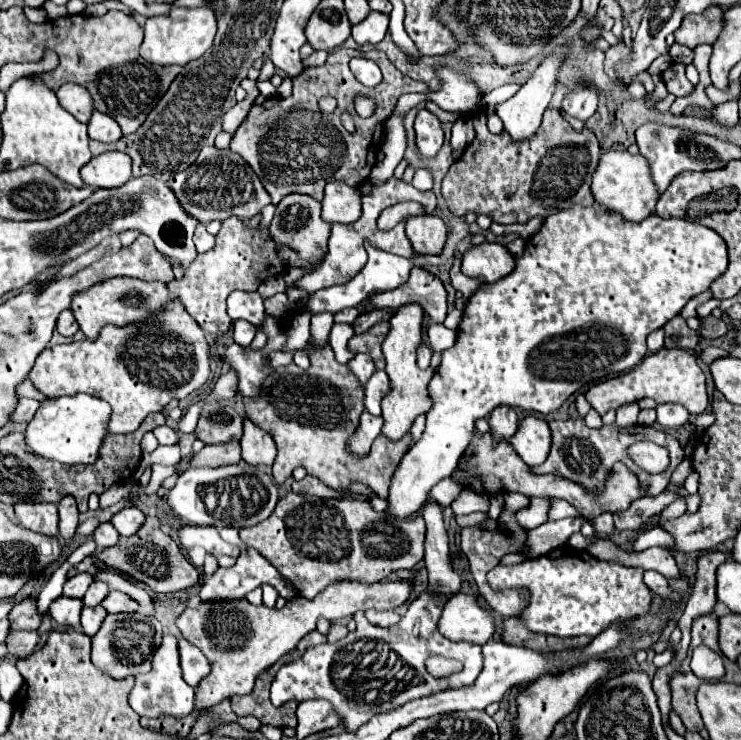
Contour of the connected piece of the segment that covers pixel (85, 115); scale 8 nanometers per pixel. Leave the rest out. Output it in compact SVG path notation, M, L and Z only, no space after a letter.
M66 83L56 91L56 97L60 101L60 105L70 111L80 123L88 123L90 113L92 113L92 97L90 93L76 83Z

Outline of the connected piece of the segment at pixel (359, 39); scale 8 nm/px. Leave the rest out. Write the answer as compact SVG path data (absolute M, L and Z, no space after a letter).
M370 11L368 19L352 25L352 37L358 45L376 45L388 31L388 15Z

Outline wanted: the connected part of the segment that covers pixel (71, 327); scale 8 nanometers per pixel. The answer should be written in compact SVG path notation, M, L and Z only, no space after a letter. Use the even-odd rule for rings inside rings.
M66 309L66 311L60 313L56 329L58 329L58 333L64 335L64 337L72 337L72 335L78 331L78 323L76 323L76 319L74 319L74 315L72 315L70 309Z

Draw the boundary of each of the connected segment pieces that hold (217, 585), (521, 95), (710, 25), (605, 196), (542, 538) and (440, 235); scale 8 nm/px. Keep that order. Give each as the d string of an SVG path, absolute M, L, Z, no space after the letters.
M223 527L220 529L220 535L222 535L224 541L230 542L232 545L238 545L240 548L240 557L238 557L238 563L236 563L232 569L218 569L218 571L212 575L212 579L202 585L200 597L202 597L204 603L208 603L208 601L218 601L218 599L242 599L242 597L246 597L246 593L250 593L252 589L256 589L256 587L262 585L262 583L270 583L272 587L276 587L278 593L280 593L280 597L284 597L284 599L296 597L294 587L292 587L258 551L254 551L252 547L248 547L248 545L241 541L239 529L236 529L236 527Z
M560 49L556 53L550 53L542 61L542 65L536 69L536 73L518 89L518 93L496 107L496 115L504 121L504 129L508 131L512 141L532 139L532 135L536 135L536 131L540 129L542 113L550 105L550 99L552 99L552 93L554 93L554 87L556 87L556 69L558 69L560 59L562 59L564 53L566 53L564 49Z
M710 7L700 15L686 15L684 23L674 31L674 37L676 43L694 49L700 43L712 45L722 29L724 29L724 11L720 7Z
M608 151L600 157L596 173L592 177L594 201L612 213L618 213L626 221L646 219L658 201L658 191L652 183L648 161L642 155L630 155L628 151Z
M568 517L560 521L548 521L536 529L526 531L526 549L522 551L526 557L548 555L550 551L568 543L572 533L578 533L584 517Z
M412 215L404 219L406 235L416 253L440 253L446 243L446 223L438 215Z

